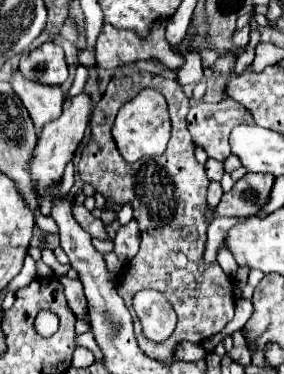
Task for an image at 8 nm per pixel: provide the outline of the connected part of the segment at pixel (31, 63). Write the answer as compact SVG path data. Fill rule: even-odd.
M46 42L40 48L26 52L20 58L20 72L42 84L62 84L68 78L64 50L54 42Z

